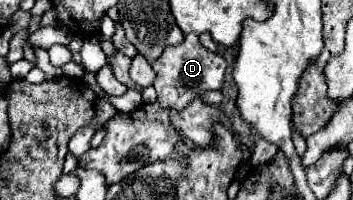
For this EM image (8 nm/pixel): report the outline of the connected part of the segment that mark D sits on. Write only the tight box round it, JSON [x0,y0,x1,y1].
[153,33,227,109]

